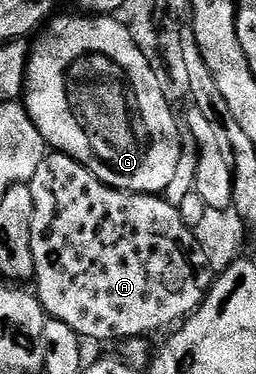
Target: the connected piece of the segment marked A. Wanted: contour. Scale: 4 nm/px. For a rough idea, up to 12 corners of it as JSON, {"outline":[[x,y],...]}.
{"outline":[[46,153],[35,293],[82,340],[172,327],[214,271],[178,207]]}

